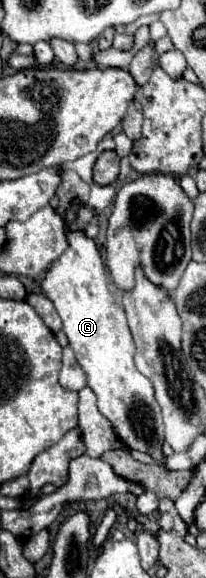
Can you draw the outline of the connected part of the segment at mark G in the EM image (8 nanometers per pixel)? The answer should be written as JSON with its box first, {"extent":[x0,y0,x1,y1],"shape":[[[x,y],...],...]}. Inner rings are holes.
{"extent":[41,229,163,461],"shape":[[[67,229],[67,243],[69,247],[63,251],[63,255],[47,269],[41,281],[41,291],[47,295],[47,299],[51,299],[63,321],[63,333],[75,351],[77,363],[87,373],[87,385],[97,395],[99,411],[113,423],[121,441],[129,449],[149,453],[163,461],[161,409],[155,401],[151,381],[133,365],[135,345],[127,327],[125,311],[115,305],[115,299],[107,287],[101,253],[95,241],[85,235],[85,231]]]}

